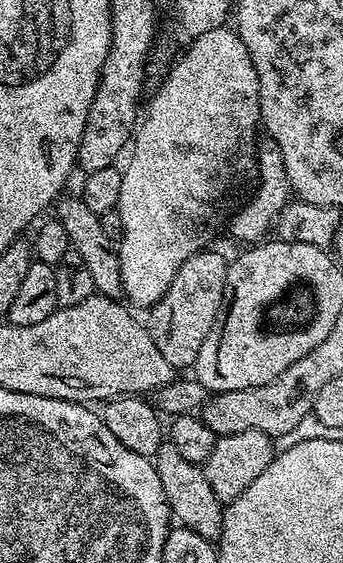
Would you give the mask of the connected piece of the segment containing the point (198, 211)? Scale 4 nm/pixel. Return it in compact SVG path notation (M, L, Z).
M222 26L216 28L215 30L207 30L207 34L199 34L198 36L193 37L193 43L188 45L184 49L185 52L177 61L173 64L173 69L165 76L165 81L157 88L157 93L153 97L148 97L147 107L143 112L143 119L140 121L139 127L136 129L135 135L131 141L131 151L128 153L129 156L129 165L124 165L122 171L122 190L119 193L119 200L116 207L116 210L119 216L122 218L122 236L119 241L119 247L117 249L117 257L119 258L119 270L121 271L121 291L123 293L124 299L128 301L130 305L138 304L139 307L145 308L144 310L152 309L154 304L159 302L159 298L163 298L163 294L167 294L167 286L171 286L171 278L175 278L175 274L179 270L179 266L183 266L183 262L187 262L187 258L191 258L195 255L196 252L208 249L210 247L209 239L217 232L217 227L221 224L221 212L228 213L230 211L229 203L233 200L233 195L241 188L241 183L244 180L252 181L254 179L256 170L257 170L257 150L258 150L258 140L259 135L257 136L257 128L259 132L259 125L261 124L261 103L259 102L259 78L255 74L255 66L251 62L251 54L247 54L247 46L243 46L243 42L238 38L236 31L232 27Z

